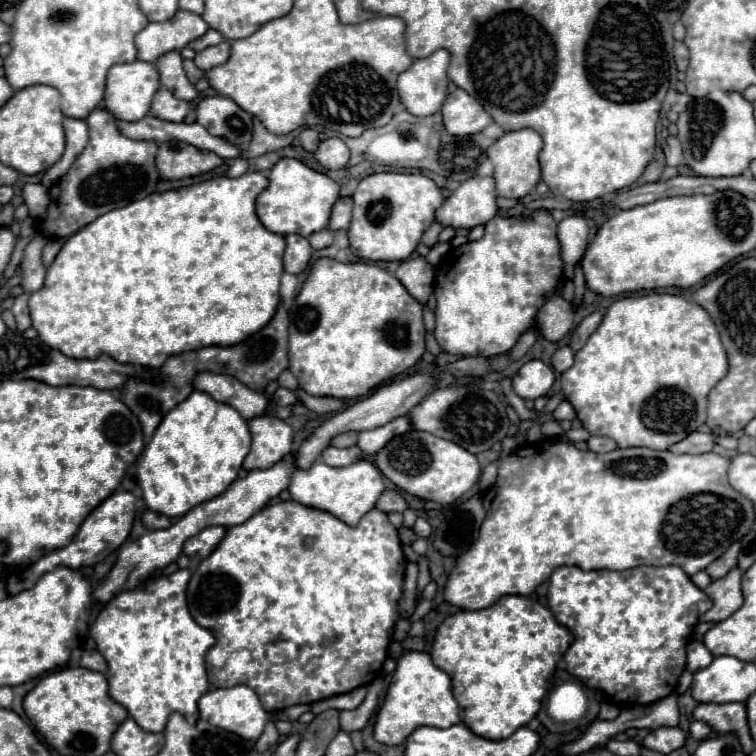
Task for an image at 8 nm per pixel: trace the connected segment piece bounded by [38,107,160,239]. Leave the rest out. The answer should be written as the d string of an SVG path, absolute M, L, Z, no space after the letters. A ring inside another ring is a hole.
M96 107L88 115L86 123L90 127L90 143L68 169L68 173L50 189L48 215L38 221L42 235L52 239L70 237L100 215L148 197L156 191L160 179L154 163L158 151L154 141L136 141L124 137L116 125L116 117L102 107Z

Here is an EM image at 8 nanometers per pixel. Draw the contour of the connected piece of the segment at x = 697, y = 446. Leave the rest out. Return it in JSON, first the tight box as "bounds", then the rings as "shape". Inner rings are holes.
{"bounds":[672,433,716,453],"shape":[[[690,433],[684,441],[672,445],[672,453],[706,453],[716,445],[716,437],[712,433]]]}

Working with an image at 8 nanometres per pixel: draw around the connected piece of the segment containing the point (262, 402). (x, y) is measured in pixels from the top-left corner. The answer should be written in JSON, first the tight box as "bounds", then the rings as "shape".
{"bounds":[192,371,268,419],"shape":[[[200,371],[192,379],[194,389],[210,393],[216,401],[232,405],[244,419],[252,419],[268,411],[268,397],[252,391],[232,375],[218,375],[210,371]]]}

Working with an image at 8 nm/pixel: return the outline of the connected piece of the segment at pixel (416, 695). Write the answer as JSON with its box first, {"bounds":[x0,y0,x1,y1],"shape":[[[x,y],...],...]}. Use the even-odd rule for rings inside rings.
{"bounds":[374,651,460,745],"shape":[[[408,651],[404,653],[398,663],[396,671],[392,675],[388,693],[384,697],[384,703],[376,715],[374,725],[374,739],[386,745],[400,745],[412,729],[430,725],[430,727],[452,727],[460,723],[460,707],[452,693],[452,681],[448,673],[438,669],[428,653],[420,651]]]}

